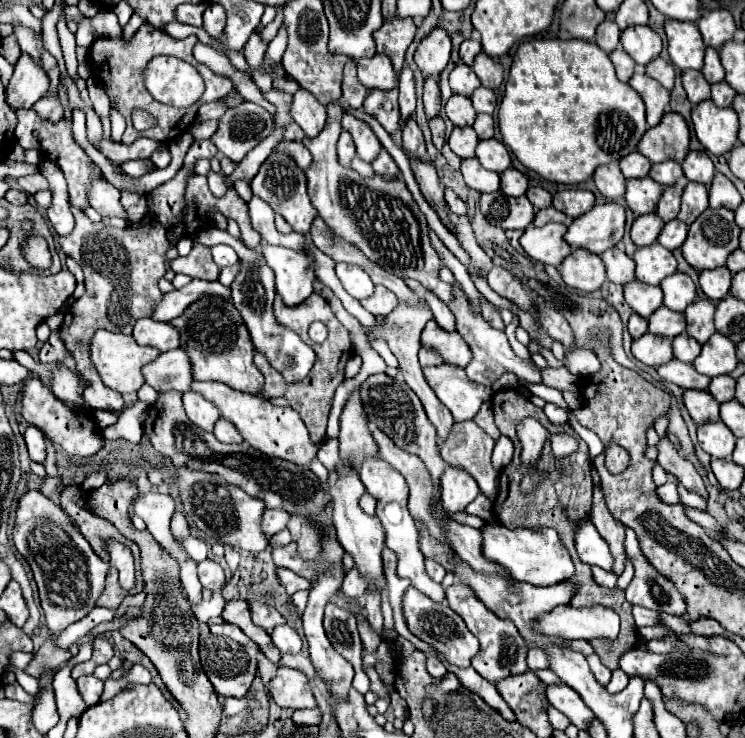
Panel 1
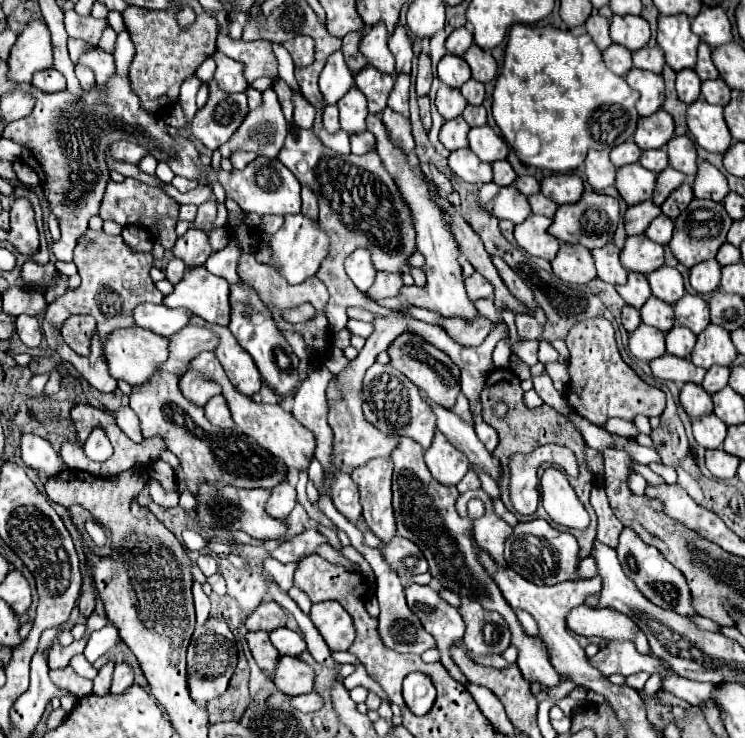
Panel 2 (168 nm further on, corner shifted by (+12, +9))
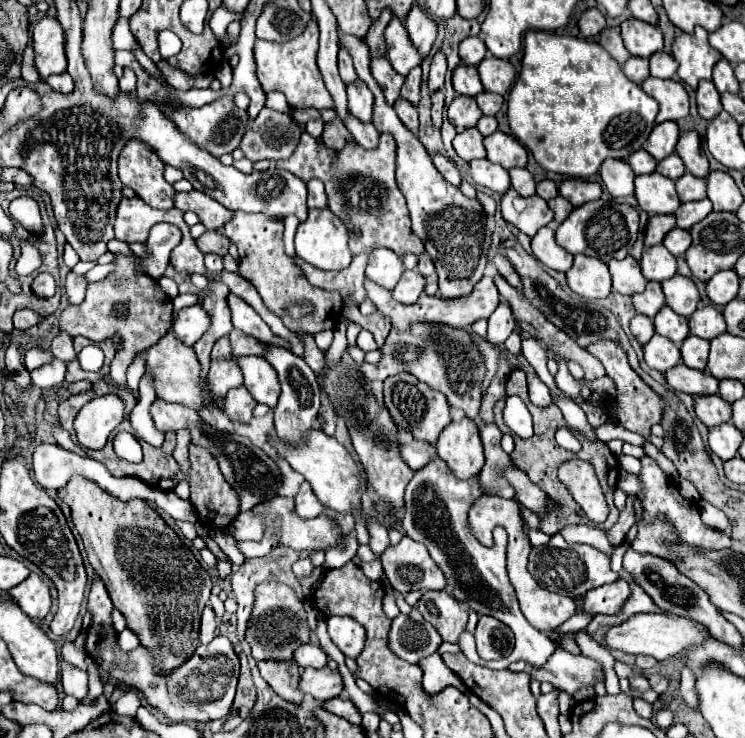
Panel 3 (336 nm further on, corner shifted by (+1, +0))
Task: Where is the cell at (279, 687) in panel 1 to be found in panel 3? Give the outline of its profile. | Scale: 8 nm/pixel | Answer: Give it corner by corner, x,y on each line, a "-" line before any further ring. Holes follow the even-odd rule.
305,668
303,674
301,674
299,688
305,694
311,694
315,700
325,702
325,700
331,700
331,698
339,696
345,686
343,686
343,678
341,678
339,670

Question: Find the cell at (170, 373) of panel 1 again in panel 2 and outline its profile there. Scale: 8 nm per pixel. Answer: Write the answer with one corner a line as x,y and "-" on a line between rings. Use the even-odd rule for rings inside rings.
186,325
182,331
170,337
170,345
168,345
170,355
164,361
164,365
160,365
160,369
180,377
188,367
188,363
202,351
212,351
218,345
216,341
218,337
212,331
204,327

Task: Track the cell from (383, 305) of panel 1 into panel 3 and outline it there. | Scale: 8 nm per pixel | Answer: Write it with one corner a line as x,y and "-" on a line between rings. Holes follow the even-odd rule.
405,270
401,280
397,282
397,286
393,290
393,298
399,300
401,304
413,304
413,302
417,302
425,284
427,284
427,280
419,272

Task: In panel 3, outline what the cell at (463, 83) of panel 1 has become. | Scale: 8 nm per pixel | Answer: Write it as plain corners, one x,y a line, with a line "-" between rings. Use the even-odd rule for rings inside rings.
459,64
453,70
453,88
457,94
463,94
463,96
477,96
479,92
483,92
483,84
479,80
477,68

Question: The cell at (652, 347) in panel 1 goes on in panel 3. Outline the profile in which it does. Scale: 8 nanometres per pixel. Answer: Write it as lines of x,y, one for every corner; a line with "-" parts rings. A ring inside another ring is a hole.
655,334
647,346
643,346
645,352
645,362
659,370
659,372
667,372
671,366
681,362
681,352
679,348
665,336

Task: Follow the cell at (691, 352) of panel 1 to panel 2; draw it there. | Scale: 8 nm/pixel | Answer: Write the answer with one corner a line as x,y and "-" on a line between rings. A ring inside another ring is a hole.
674,325
666,333
666,351
676,357
688,357
694,343
696,343
696,335
690,329
684,329
680,325

